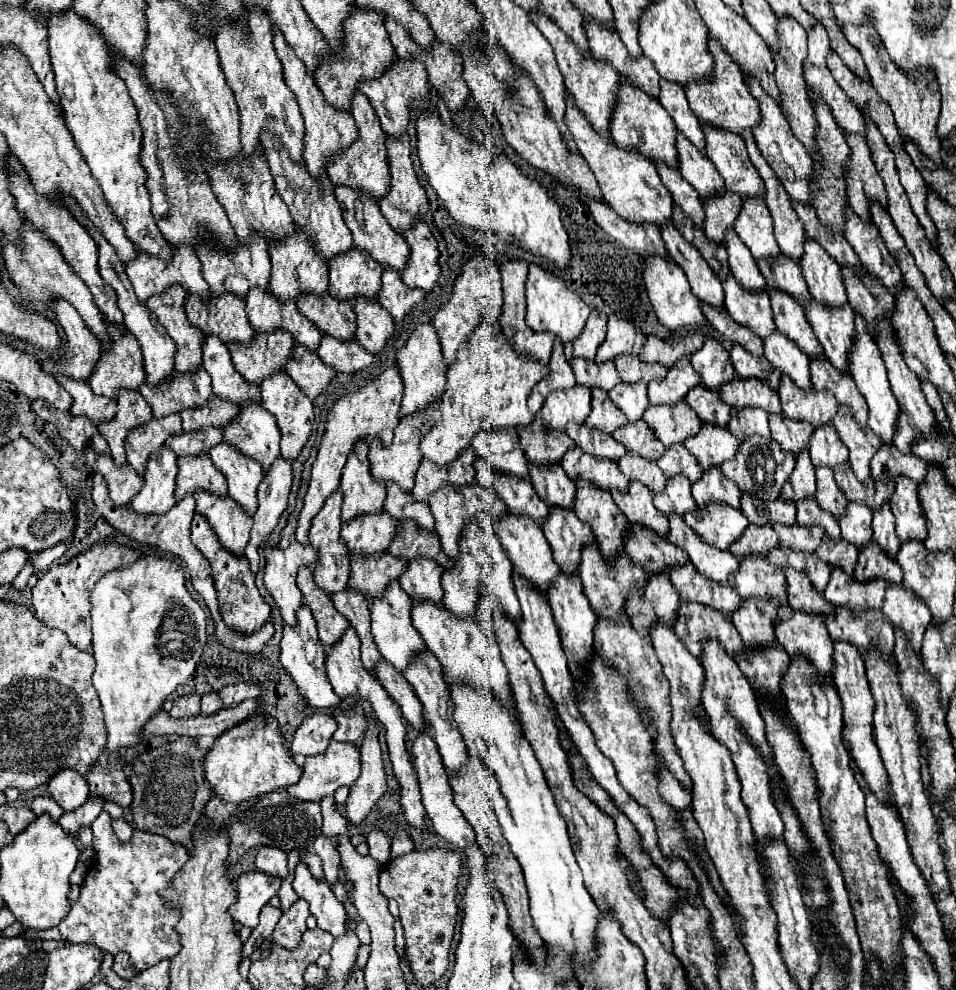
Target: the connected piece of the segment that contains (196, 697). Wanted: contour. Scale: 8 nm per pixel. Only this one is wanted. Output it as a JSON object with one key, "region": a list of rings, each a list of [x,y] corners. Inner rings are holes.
{"region":[[[190,694],[190,696],[180,696],[174,700],[170,716],[184,718],[184,716],[198,714],[198,712],[200,712],[200,694]]]}

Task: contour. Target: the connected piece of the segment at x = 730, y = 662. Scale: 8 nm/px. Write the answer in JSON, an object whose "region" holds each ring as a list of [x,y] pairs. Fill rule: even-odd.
{"region":[[[708,638],[702,644],[702,654],[700,654],[700,664],[704,668],[704,684],[702,684],[702,706],[706,710],[706,714],[710,716],[710,724],[712,724],[712,734],[718,742],[722,742],[722,746],[726,746],[732,754],[732,762],[736,764],[736,772],[742,784],[742,800],[750,812],[750,820],[752,820],[752,828],[758,840],[758,850],[762,848],[762,842],[766,842],[766,838],[782,838],[782,818],[774,806],[772,800],[772,788],[770,788],[770,776],[768,776],[768,768],[776,774],[778,768],[774,764],[774,760],[770,760],[770,766],[766,766],[766,762],[762,762],[764,758],[772,758],[770,756],[770,746],[766,746],[766,736],[764,736],[764,722],[762,716],[758,714],[758,700],[756,700],[756,692],[752,688],[752,684],[748,682],[748,678],[742,674],[742,670],[738,668],[738,664],[734,662],[734,658],[724,650],[724,646],[716,640],[716,638]]]}

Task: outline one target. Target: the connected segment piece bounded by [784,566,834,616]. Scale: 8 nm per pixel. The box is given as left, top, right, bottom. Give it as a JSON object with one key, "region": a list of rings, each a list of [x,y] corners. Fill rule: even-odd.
{"region":[[[784,566],[784,574],[786,574],[786,594],[790,608],[816,612],[822,616],[834,614],[834,608],[826,602],[824,594],[814,588],[806,572],[796,570],[792,566]]]}

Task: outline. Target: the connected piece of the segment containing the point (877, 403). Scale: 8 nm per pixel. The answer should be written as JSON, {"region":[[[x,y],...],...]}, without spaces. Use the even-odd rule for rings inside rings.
{"region":[[[854,312],[854,342],[848,354],[850,360],[850,374],[854,378],[854,382],[858,384],[858,390],[862,392],[862,396],[868,402],[868,426],[882,438],[882,442],[892,444],[892,436],[894,436],[894,422],[898,420],[898,402],[894,402],[894,394],[890,390],[888,378],[886,378],[886,366],[882,362],[880,350],[872,338],[872,334],[868,332],[866,320]]]}

